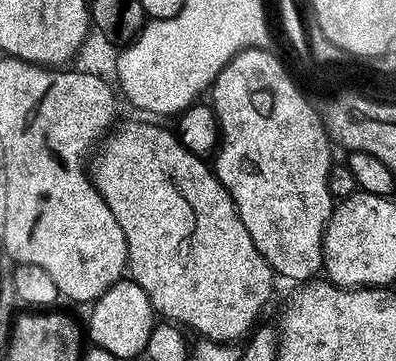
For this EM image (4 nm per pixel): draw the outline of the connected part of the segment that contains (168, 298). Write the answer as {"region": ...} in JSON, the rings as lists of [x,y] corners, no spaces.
{"region":[[[127,122],[124,126],[116,125],[98,143],[89,162],[89,177],[97,188],[97,192],[105,200],[105,204],[109,204],[109,212],[113,212],[113,216],[117,216],[117,224],[121,224],[121,232],[125,232],[130,281],[138,284],[147,293],[151,301],[151,308],[156,315],[162,316],[166,321],[174,322],[188,331],[196,330],[201,334],[199,336],[211,339],[213,342],[235,344],[239,342],[239,337],[242,339],[244,336],[250,335],[253,327],[260,321],[259,313],[266,308],[267,301],[271,298],[271,285],[277,282],[276,275],[268,262],[261,256],[261,252],[257,252],[257,244],[253,244],[253,236],[249,236],[249,231],[245,229],[245,224],[235,207],[235,201],[231,199],[229,192],[221,184],[214,169],[202,157],[191,152],[182,143],[178,133],[171,131],[170,134],[165,127],[154,126],[151,122]]]}

